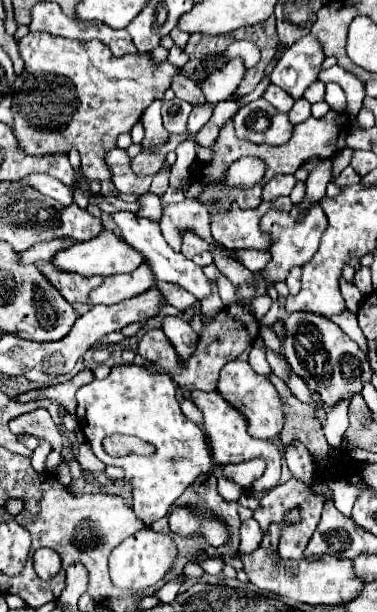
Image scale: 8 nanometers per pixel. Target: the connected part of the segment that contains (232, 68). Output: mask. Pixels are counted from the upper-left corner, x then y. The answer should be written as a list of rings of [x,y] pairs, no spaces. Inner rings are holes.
[[[231,59],[227,63],[227,67],[223,67],[221,71],[215,73],[215,87],[211,87],[211,77],[207,81],[203,81],[203,85],[199,83],[199,87],[203,89],[207,101],[211,103],[219,103],[223,99],[229,99],[231,93],[241,85],[243,77],[245,77],[245,65],[243,59]]]

